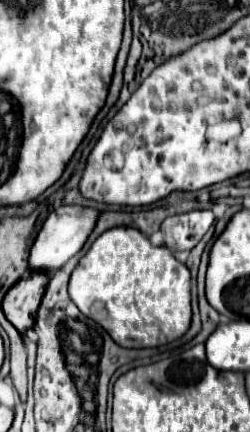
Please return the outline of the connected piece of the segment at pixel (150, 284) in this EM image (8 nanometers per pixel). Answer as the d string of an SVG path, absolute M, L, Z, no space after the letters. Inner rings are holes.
M111 228L103 232L79 260L69 280L69 296L75 306L91 316L123 348L155 348L181 338L191 324L191 274L169 248L153 246L137 228Z

